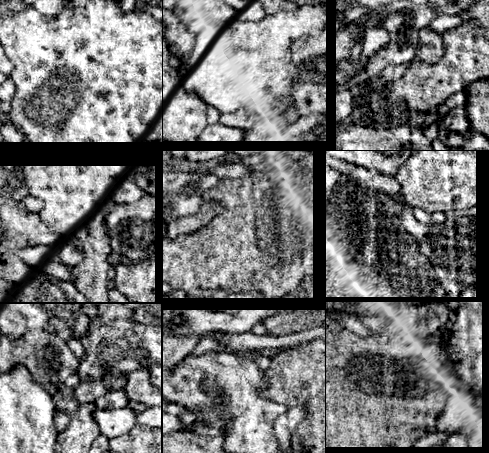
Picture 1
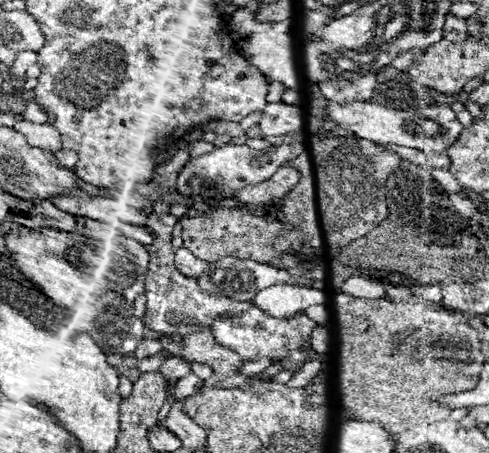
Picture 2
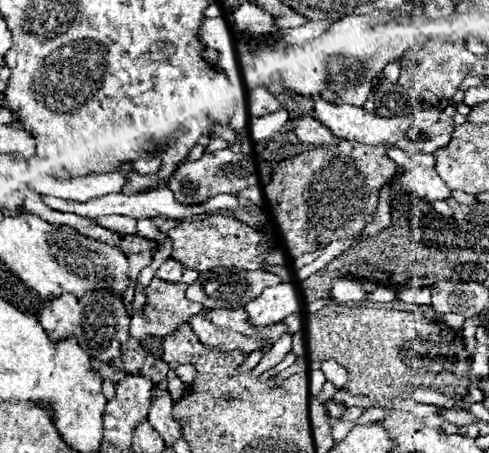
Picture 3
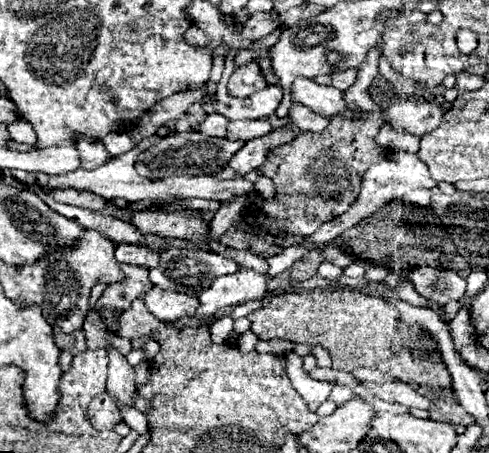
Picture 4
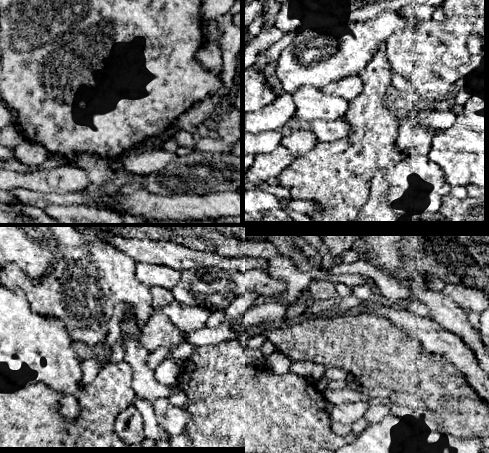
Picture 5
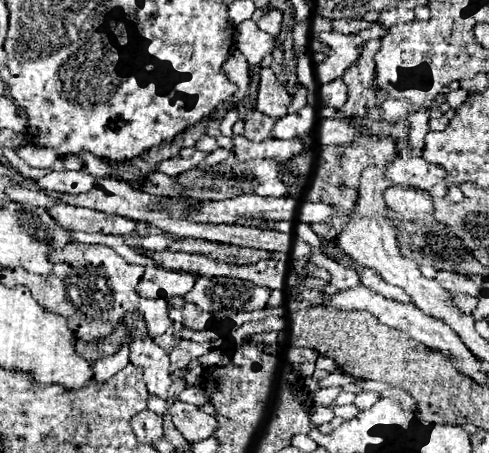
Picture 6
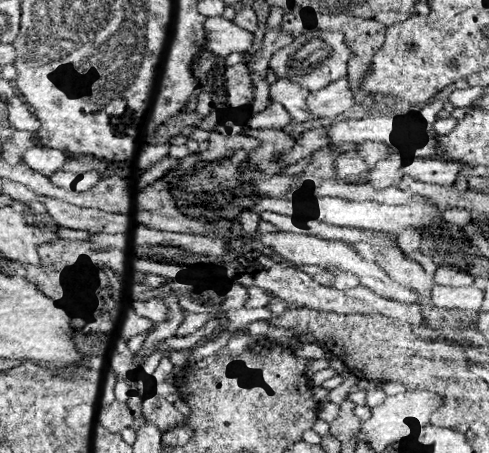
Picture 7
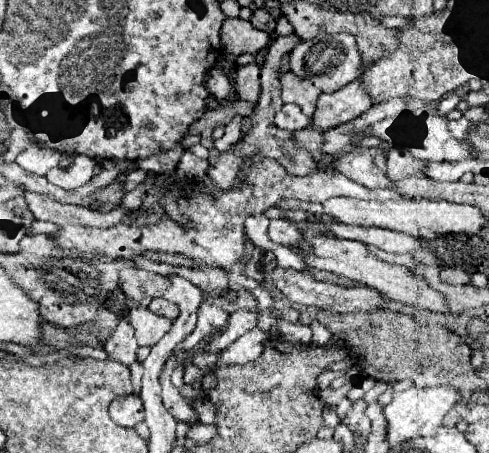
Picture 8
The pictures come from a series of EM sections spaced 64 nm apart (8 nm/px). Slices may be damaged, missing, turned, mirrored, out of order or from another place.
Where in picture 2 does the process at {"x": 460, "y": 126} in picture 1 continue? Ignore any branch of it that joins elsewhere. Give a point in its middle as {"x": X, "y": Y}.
{"x": 486, "y": 92}

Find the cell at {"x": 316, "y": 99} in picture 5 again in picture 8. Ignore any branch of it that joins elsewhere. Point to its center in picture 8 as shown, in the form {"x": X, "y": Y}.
{"x": 300, "y": 92}

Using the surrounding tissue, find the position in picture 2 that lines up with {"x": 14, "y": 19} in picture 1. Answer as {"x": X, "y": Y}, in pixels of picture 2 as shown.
{"x": 49, "y": 0}

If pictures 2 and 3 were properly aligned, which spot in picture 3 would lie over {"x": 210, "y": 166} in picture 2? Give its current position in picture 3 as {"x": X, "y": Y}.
{"x": 200, "y": 173}

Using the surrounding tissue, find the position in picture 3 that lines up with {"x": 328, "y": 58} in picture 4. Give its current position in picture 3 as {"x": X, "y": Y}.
{"x": 337, "y": 72}

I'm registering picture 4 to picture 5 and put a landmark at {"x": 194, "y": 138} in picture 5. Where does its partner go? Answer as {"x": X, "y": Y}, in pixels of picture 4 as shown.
{"x": 183, "y": 120}

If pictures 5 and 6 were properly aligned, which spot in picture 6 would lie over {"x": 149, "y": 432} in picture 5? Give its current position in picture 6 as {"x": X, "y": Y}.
{"x": 167, "y": 439}

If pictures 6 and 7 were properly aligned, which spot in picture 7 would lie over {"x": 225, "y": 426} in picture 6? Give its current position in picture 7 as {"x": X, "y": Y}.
{"x": 188, "y": 422}

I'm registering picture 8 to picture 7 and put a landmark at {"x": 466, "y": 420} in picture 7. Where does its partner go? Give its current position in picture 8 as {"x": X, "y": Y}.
{"x": 472, "y": 421}

